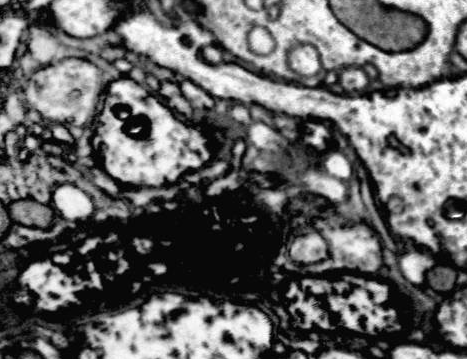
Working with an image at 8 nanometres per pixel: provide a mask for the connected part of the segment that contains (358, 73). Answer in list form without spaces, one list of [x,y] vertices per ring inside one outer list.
[[[345,67],[339,71],[339,85],[347,91],[363,91],[369,83],[369,77],[365,75],[365,71],[361,67]]]

